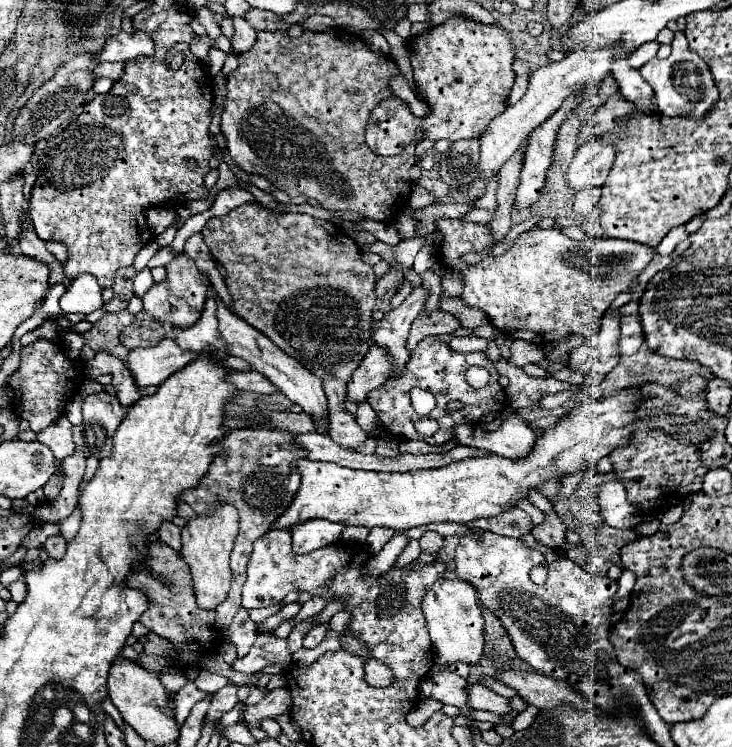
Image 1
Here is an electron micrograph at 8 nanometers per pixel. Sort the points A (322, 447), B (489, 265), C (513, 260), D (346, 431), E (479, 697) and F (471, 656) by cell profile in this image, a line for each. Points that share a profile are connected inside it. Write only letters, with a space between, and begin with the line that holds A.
A
B C
D
E
F

